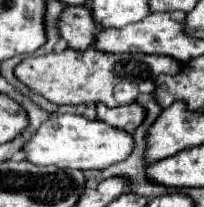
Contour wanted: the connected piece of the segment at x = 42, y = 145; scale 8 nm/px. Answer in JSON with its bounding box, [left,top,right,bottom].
[22,114,132,170]

